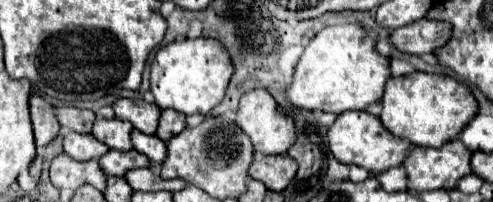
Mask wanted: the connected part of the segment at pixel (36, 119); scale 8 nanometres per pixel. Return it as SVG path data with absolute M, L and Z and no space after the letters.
M34 94L30 98L30 114L32 114L32 124L34 124L34 136L36 136L36 146L46 146L52 142L60 130L60 124L56 120L54 106L46 102L42 96Z

